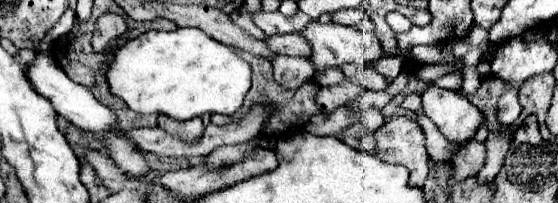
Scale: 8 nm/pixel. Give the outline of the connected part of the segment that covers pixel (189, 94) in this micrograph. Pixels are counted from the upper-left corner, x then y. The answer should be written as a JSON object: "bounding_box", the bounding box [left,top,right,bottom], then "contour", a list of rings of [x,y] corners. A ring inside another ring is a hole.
{"bounding_box":[106,28,250,120],"contour":[[[198,28],[144,32],[118,48],[106,70],[110,92],[124,100],[130,110],[164,114],[174,120],[190,120],[206,112],[232,116],[244,102],[250,78],[248,62]]]}

